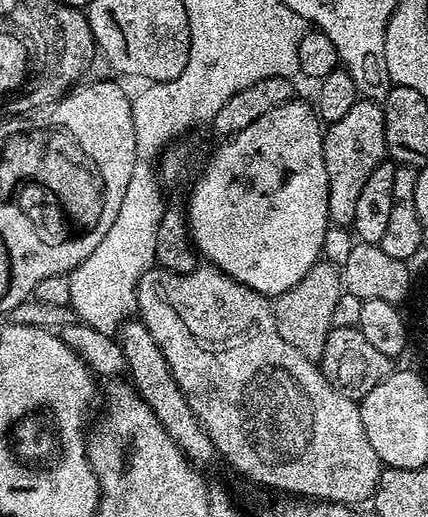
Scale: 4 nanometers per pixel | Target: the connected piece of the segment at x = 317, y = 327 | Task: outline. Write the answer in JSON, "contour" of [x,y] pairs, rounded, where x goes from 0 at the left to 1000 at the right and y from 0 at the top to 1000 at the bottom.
{"contour":[[[750,503],[668,565],[643,571],[636,594],[650,644],[680,671],[706,681],[706,689],[743,696],[752,689],[752,673],[762,665],[762,650],[776,634],[780,596],[799,567],[799,530],[783,513]]]}

